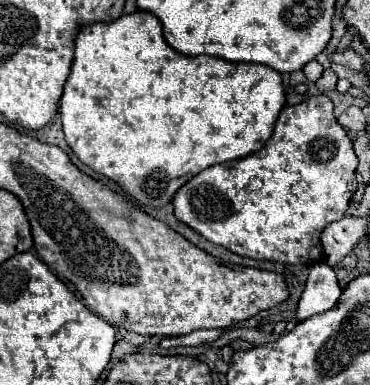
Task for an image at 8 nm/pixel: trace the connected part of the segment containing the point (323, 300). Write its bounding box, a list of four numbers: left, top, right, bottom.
[295,261,341,321]

